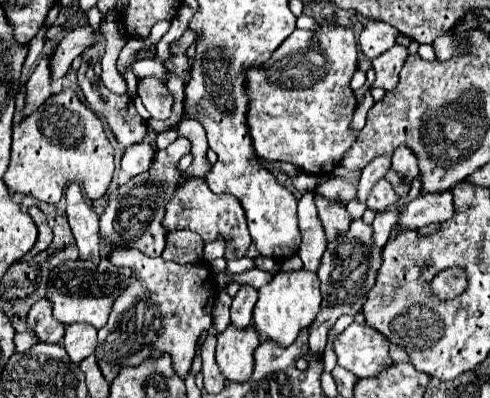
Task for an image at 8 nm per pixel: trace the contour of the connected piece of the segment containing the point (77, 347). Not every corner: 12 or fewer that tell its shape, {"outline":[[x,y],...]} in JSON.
{"outline":[[67,325],[63,343],[73,363],[97,347],[97,329]]}

